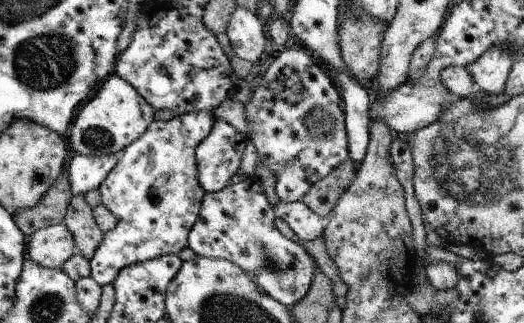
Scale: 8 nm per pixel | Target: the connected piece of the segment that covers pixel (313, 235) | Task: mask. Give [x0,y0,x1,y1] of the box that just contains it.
[275,201,325,241]

